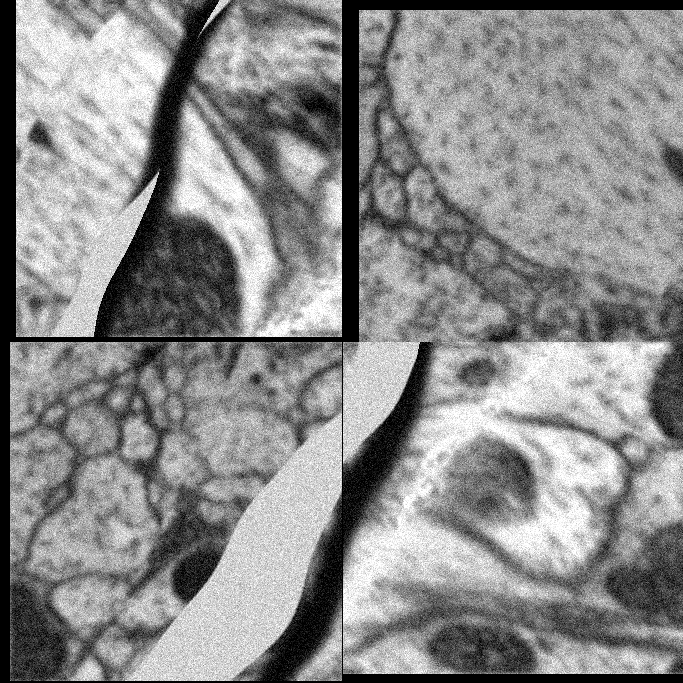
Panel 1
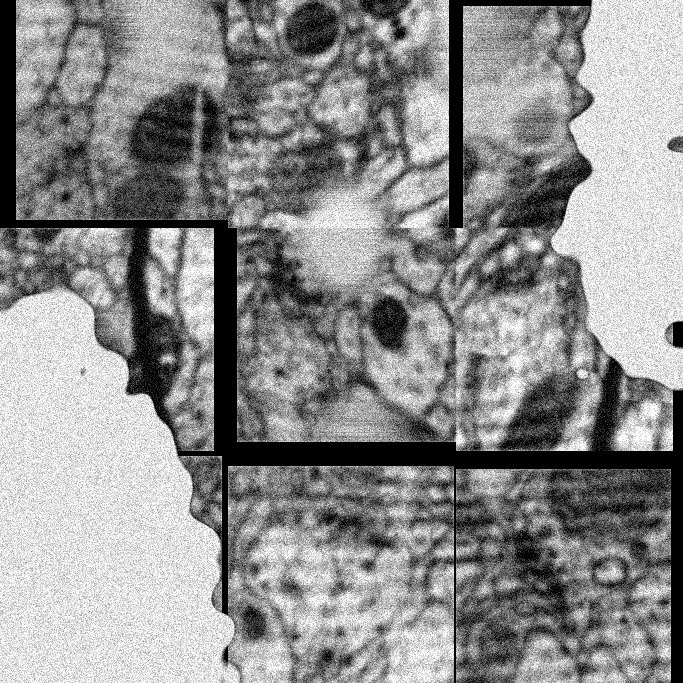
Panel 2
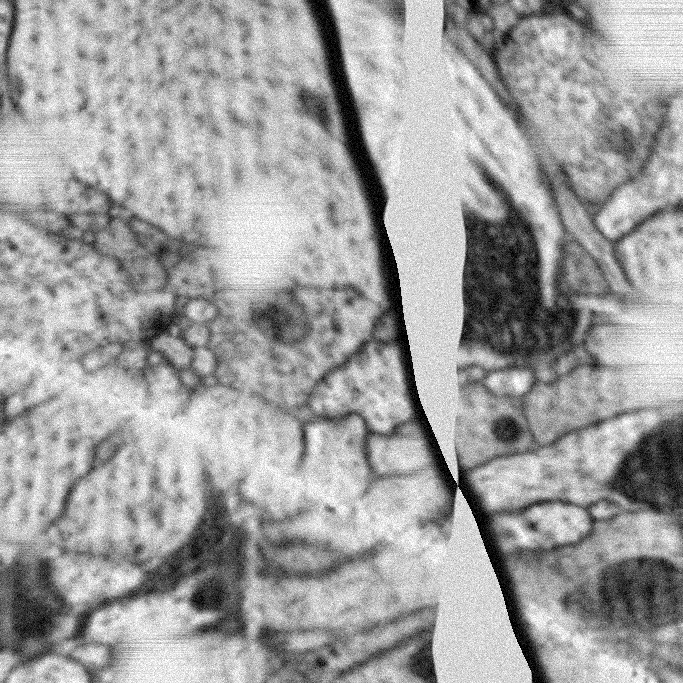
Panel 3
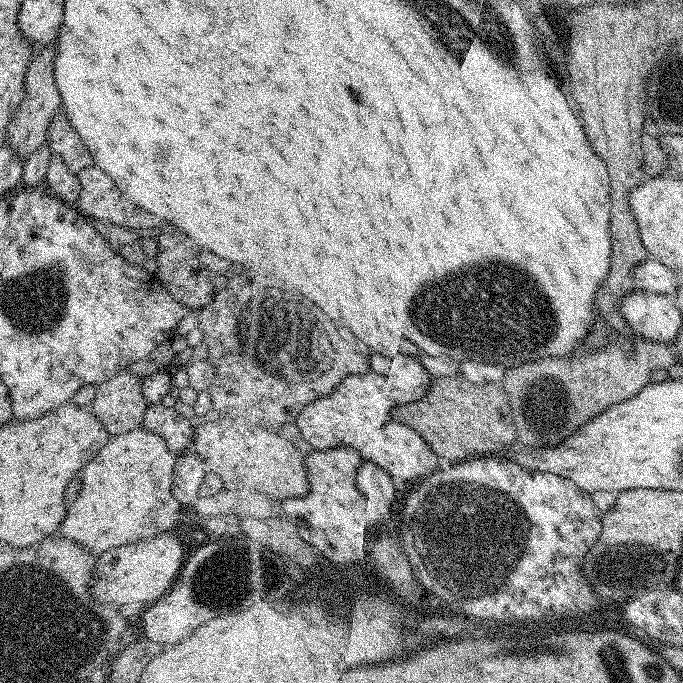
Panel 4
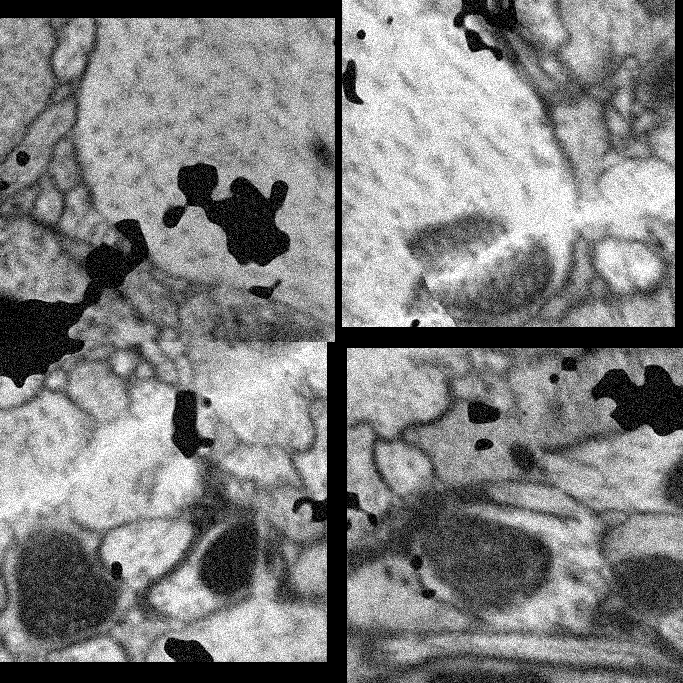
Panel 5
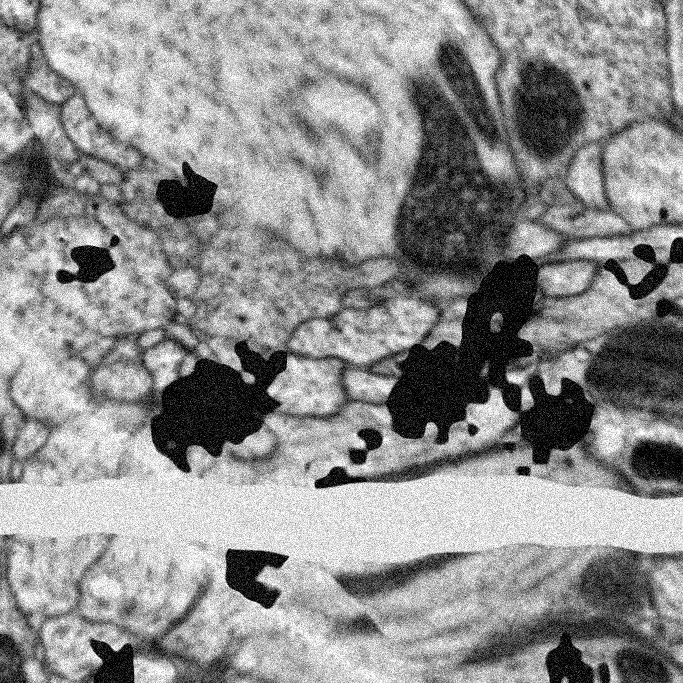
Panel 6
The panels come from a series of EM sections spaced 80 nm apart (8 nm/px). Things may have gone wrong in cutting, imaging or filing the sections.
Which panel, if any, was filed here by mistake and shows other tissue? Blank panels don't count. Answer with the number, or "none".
2

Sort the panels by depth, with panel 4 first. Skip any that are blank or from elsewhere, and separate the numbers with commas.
4, 5, 1, 3, 6

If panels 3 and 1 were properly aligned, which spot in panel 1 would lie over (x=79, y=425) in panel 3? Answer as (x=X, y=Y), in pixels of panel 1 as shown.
(x=33, y=479)

